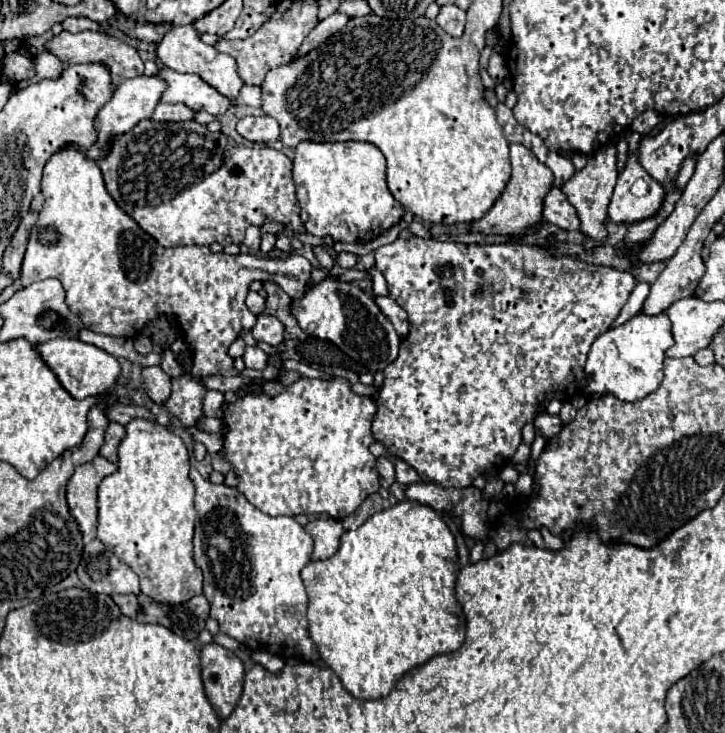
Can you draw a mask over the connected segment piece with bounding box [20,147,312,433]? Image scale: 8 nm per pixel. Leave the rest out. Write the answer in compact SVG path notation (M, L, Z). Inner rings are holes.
M66 147L56 153L44 167L42 177L42 195L44 207L38 215L36 225L30 231L28 249L24 255L22 271L20 271L20 285L32 285L40 279L58 279L66 291L66 305L68 309L78 315L86 329L94 333L104 333L110 337L136 337L146 323L154 321L164 313L174 313L180 325L184 327L186 339L194 357L206 357L206 367L192 367L192 377L178 377L172 381L172 395L166 403L166 409L180 419L184 427L192 427L202 421L202 429L206 433L222 433L224 427L218 419L206 419L202 415L202 397L206 393L200 377L206 375L236 375L232 357L228 357L230 343L238 337L242 329L254 327L254 313L246 307L248 285L252 281L272 281L280 285L292 299L302 297L306 291L306 283L310 279L310 261L298 253L292 253L284 259L270 259L260 255L226 255L226 253L212 253L206 245L194 247L174 247L164 249L160 247L146 231L138 227L138 223L126 215L114 199L108 195L104 187L102 173L96 161L86 161L80 149ZM128 231L130 231L130 263L128 263Z

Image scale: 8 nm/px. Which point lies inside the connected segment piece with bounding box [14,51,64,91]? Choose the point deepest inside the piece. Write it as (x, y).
(48, 66)

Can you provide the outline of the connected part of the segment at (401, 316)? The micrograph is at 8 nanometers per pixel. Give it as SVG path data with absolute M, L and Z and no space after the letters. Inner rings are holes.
M376 297L376 303L382 309L382 313L392 321L394 329L398 331L398 335L406 337L410 333L410 321L408 321L406 311L390 297Z

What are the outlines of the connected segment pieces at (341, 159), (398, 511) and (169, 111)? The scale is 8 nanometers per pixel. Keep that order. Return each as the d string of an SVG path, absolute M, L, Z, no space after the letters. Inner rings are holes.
M302 141L296 147L292 179L296 185L296 197L300 203L300 219L308 233L316 237L332 237L340 243L368 243L380 237L390 227L400 223L404 207L392 197L386 187L386 159L382 151L372 143L310 143Z
M402 501L390 509L384 509L380 513L374 513L364 525L360 525L354 531L344 531L344 535L340 537L340 549L324 561L310 561L304 569L302 569L302 581L308 593L308 619L310 619L310 637L320 653L320 659L340 677L342 685L346 691L350 691L354 697L358 699L380 699L386 697L394 685L398 683L398 679L408 673L410 669L426 663L428 659L442 655L442 653L452 653L456 651L462 641L464 641L464 633L466 633L466 619L462 613L462 607L458 605L456 597L454 597L454 585L456 585L456 577L458 577L458 553L456 553L456 543L454 537L450 533L450 529L446 527L446 523L440 519L440 515L426 507L420 505L416 501Z
M158 103L154 109L154 121L188 121L194 117L194 111L186 105L172 105L172 103Z

